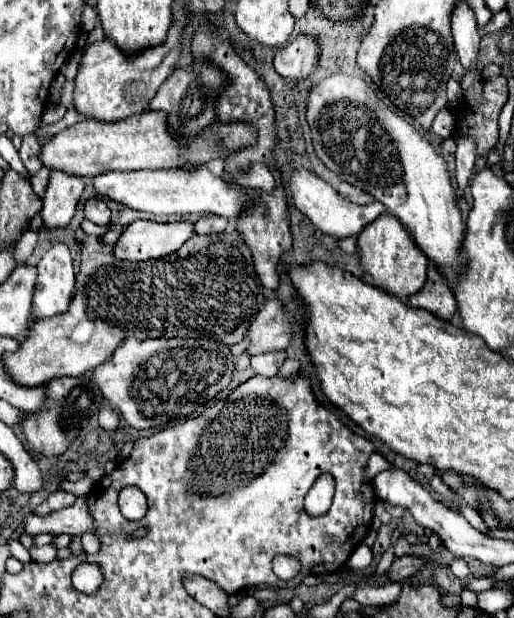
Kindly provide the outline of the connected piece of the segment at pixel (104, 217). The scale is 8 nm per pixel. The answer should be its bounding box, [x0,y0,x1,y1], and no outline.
[85,197,111,225]

